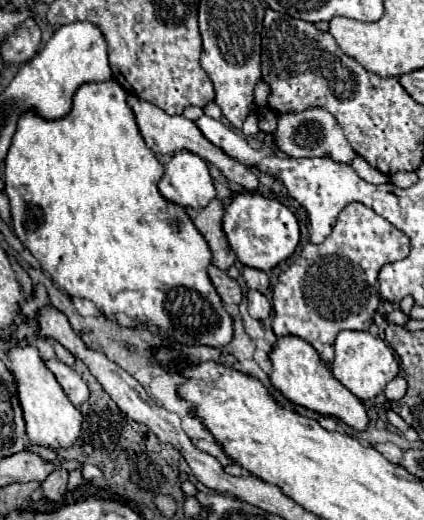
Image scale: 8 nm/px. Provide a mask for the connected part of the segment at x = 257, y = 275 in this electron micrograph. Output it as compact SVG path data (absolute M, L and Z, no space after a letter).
M245 266L243 272L241 272L241 276L243 276L247 288L251 288L251 290L259 290L259 292L263 292L263 294L269 290L269 276L267 276L267 272Z

